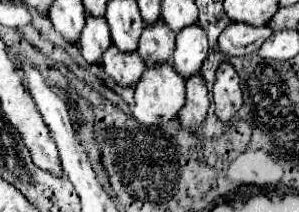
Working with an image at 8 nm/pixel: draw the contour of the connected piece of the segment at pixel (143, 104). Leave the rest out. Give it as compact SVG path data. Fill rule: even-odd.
M171 62L145 68L135 86L133 116L141 124L165 124L185 104L185 80Z

